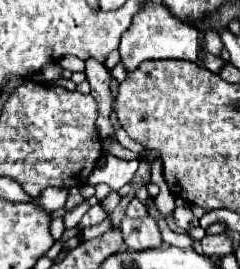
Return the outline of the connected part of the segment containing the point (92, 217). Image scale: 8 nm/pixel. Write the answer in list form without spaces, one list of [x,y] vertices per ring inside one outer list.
[[[95,204],[95,206],[91,206],[91,208],[89,208],[89,212],[81,218],[79,226],[81,226],[81,228],[85,228],[85,226],[91,226],[91,224],[101,224],[105,218],[107,218],[107,212],[105,212],[99,204]]]

